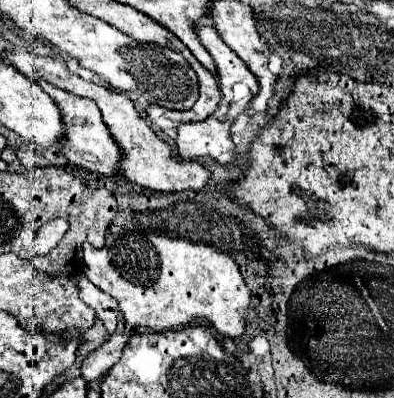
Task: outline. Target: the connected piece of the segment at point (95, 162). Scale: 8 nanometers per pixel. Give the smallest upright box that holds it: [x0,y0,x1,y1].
[37,80,121,176]

